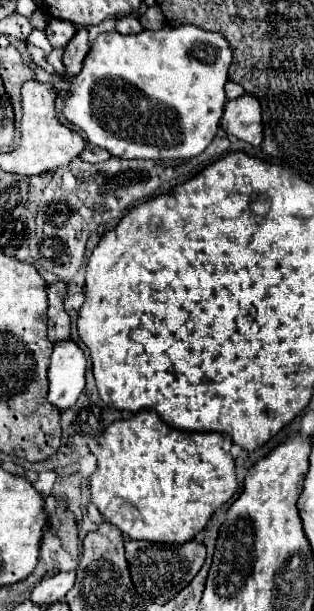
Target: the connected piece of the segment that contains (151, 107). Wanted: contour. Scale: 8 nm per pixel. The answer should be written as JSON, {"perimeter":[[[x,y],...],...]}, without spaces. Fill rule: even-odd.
{"perimeter":[[[180,25],[180,27],[162,27],[158,31],[142,31],[138,35],[122,35],[118,31],[110,31],[110,33],[100,33],[96,37],[96,41],[90,45],[88,55],[84,57],[84,67],[82,71],[72,79],[68,95],[64,99],[64,117],[76,125],[80,131],[84,131],[86,141],[106,149],[110,155],[120,157],[120,159],[190,159],[200,155],[214,139],[216,131],[218,131],[218,123],[220,117],[224,113],[224,105],[226,105],[226,93],[224,93],[224,85],[228,81],[228,69],[232,65],[232,47],[228,43],[228,39],[222,33],[216,31],[204,31],[196,25]]]}

